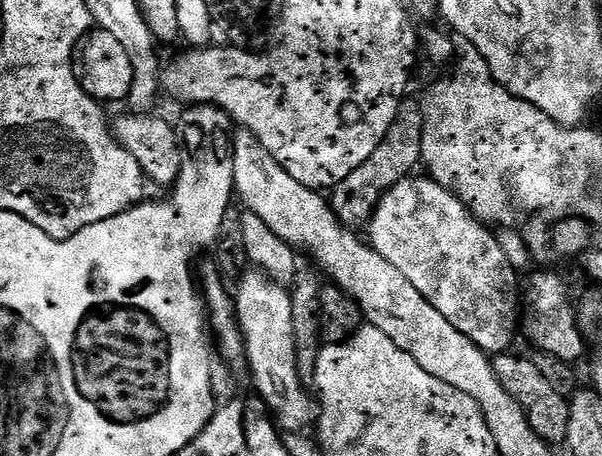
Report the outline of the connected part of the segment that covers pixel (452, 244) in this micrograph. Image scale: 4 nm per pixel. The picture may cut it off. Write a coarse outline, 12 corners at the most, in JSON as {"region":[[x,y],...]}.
{"region":[[430,177],[383,194],[369,246],[488,356],[521,279]]}

